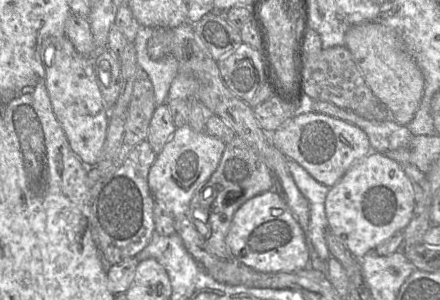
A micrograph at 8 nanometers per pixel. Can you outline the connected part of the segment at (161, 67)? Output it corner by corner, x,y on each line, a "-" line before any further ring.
140,26
133,42
138,68
144,70
153,86
155,105
167,104
168,91
174,77
178,74
178,61
173,55
159,60
150,58
147,44
156,29

